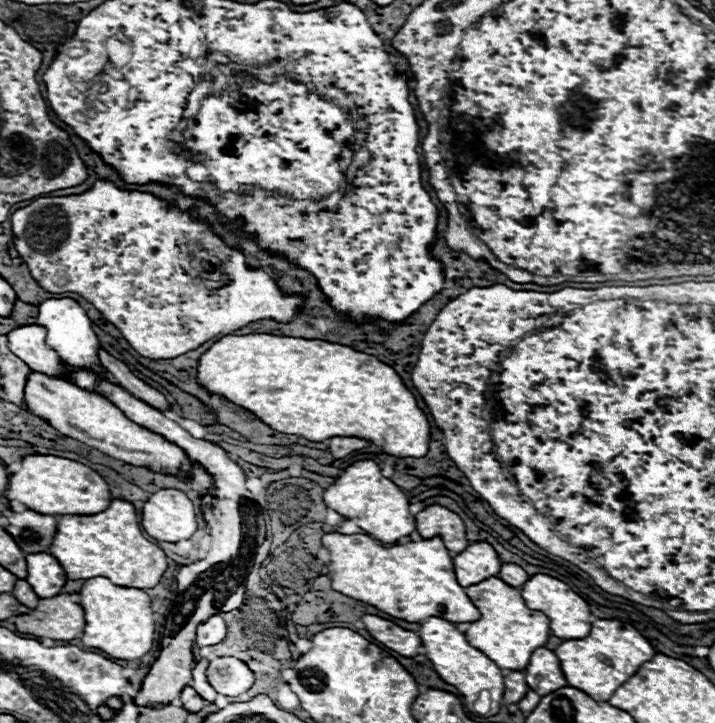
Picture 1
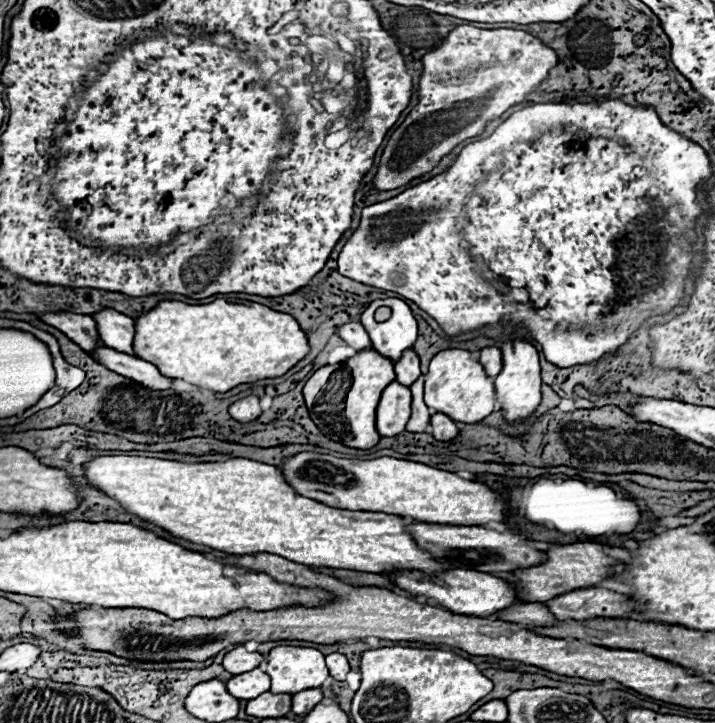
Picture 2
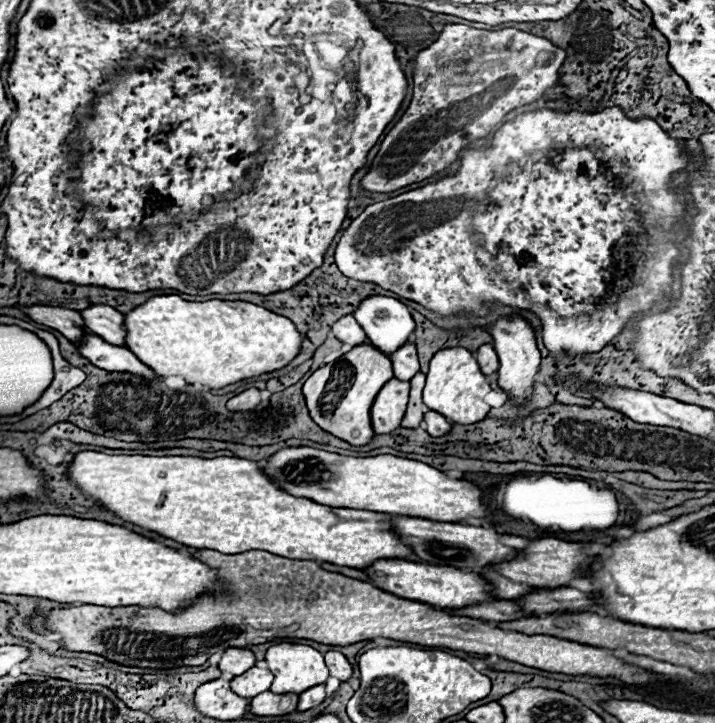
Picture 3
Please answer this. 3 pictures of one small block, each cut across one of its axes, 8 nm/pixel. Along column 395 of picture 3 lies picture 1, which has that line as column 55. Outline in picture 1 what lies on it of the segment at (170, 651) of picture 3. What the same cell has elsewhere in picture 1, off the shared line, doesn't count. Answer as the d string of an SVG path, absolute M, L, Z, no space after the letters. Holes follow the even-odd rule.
M72 594L40 598L30 614L16 616L16 628L24 634L46 636L52 640L80 638L84 630L84 610Z

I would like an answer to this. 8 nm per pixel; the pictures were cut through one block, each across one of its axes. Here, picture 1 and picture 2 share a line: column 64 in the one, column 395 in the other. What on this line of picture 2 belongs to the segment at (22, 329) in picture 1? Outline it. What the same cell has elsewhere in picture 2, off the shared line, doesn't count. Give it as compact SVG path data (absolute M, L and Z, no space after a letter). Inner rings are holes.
M408 350L402 354L402 360L394 364L396 370L396 382L404 384L410 388L410 384L414 384L420 378L420 360L414 354L414 350Z

